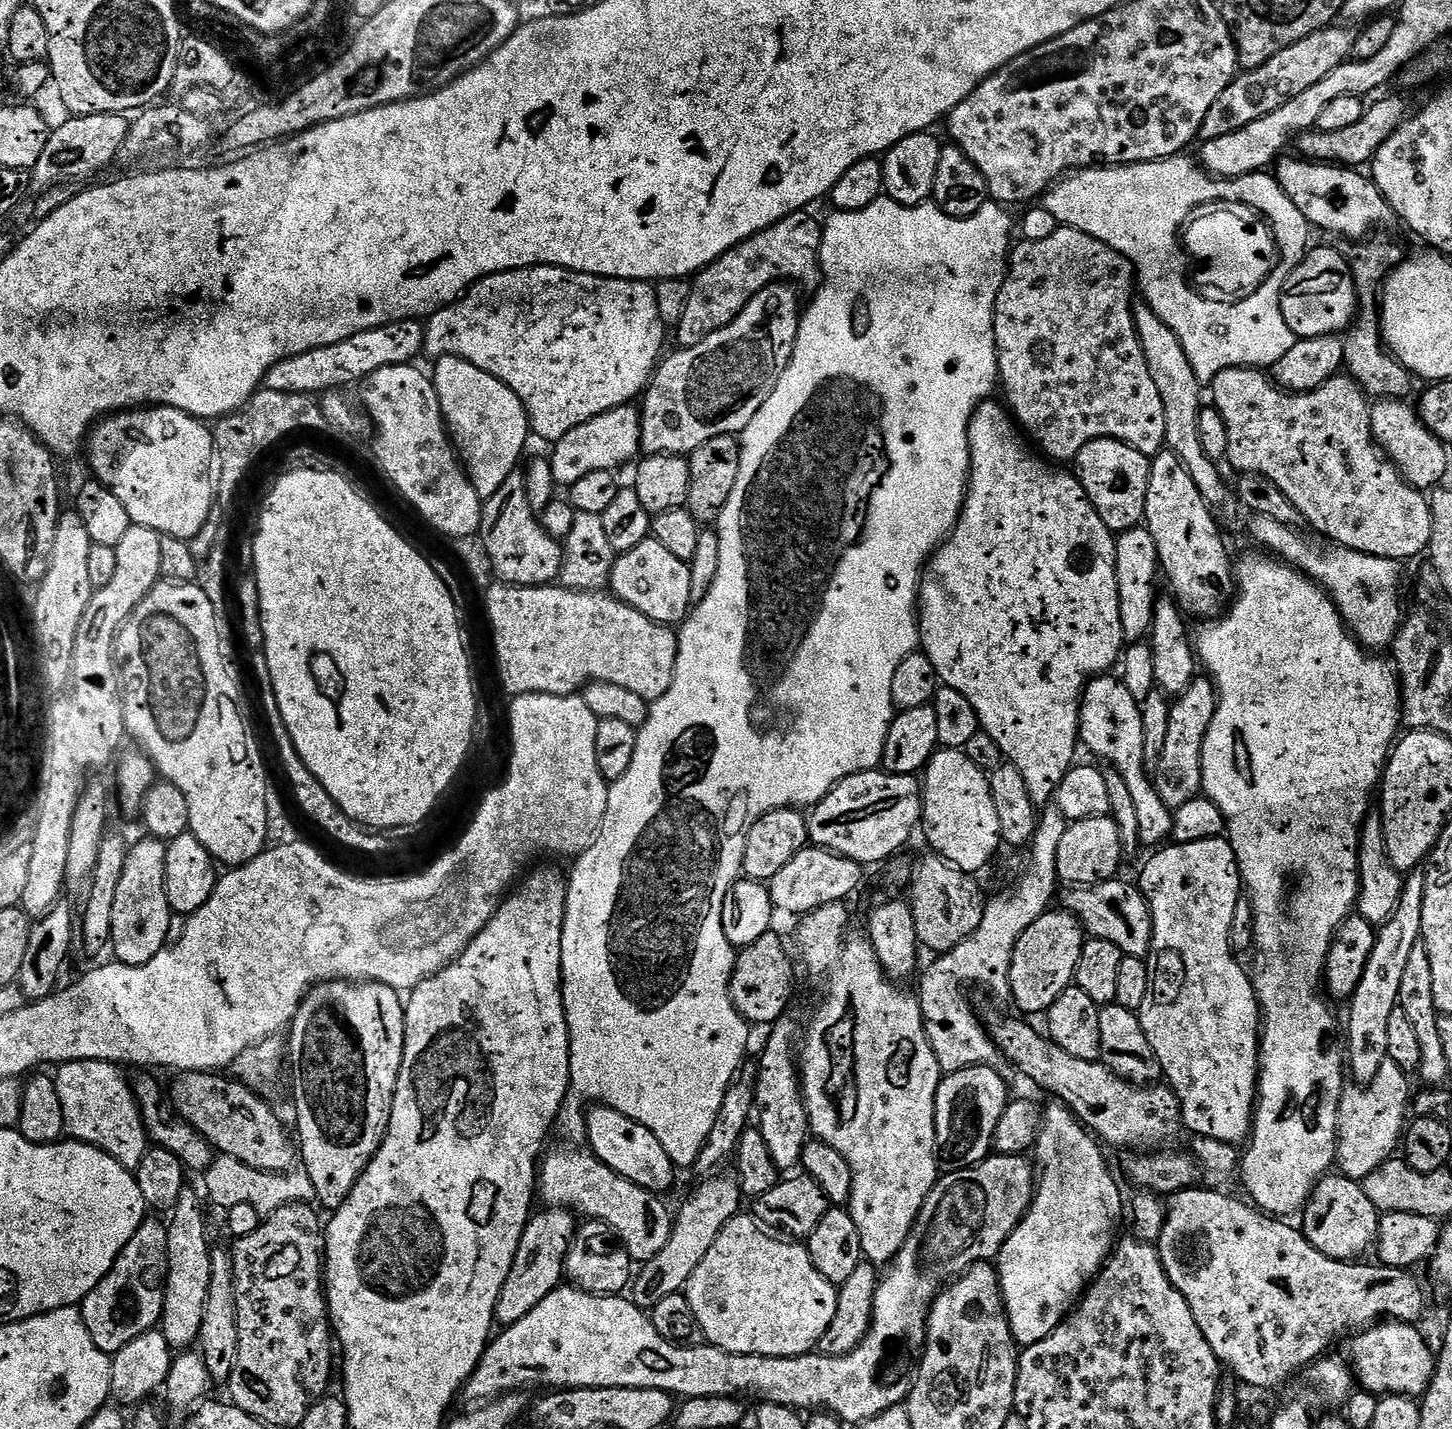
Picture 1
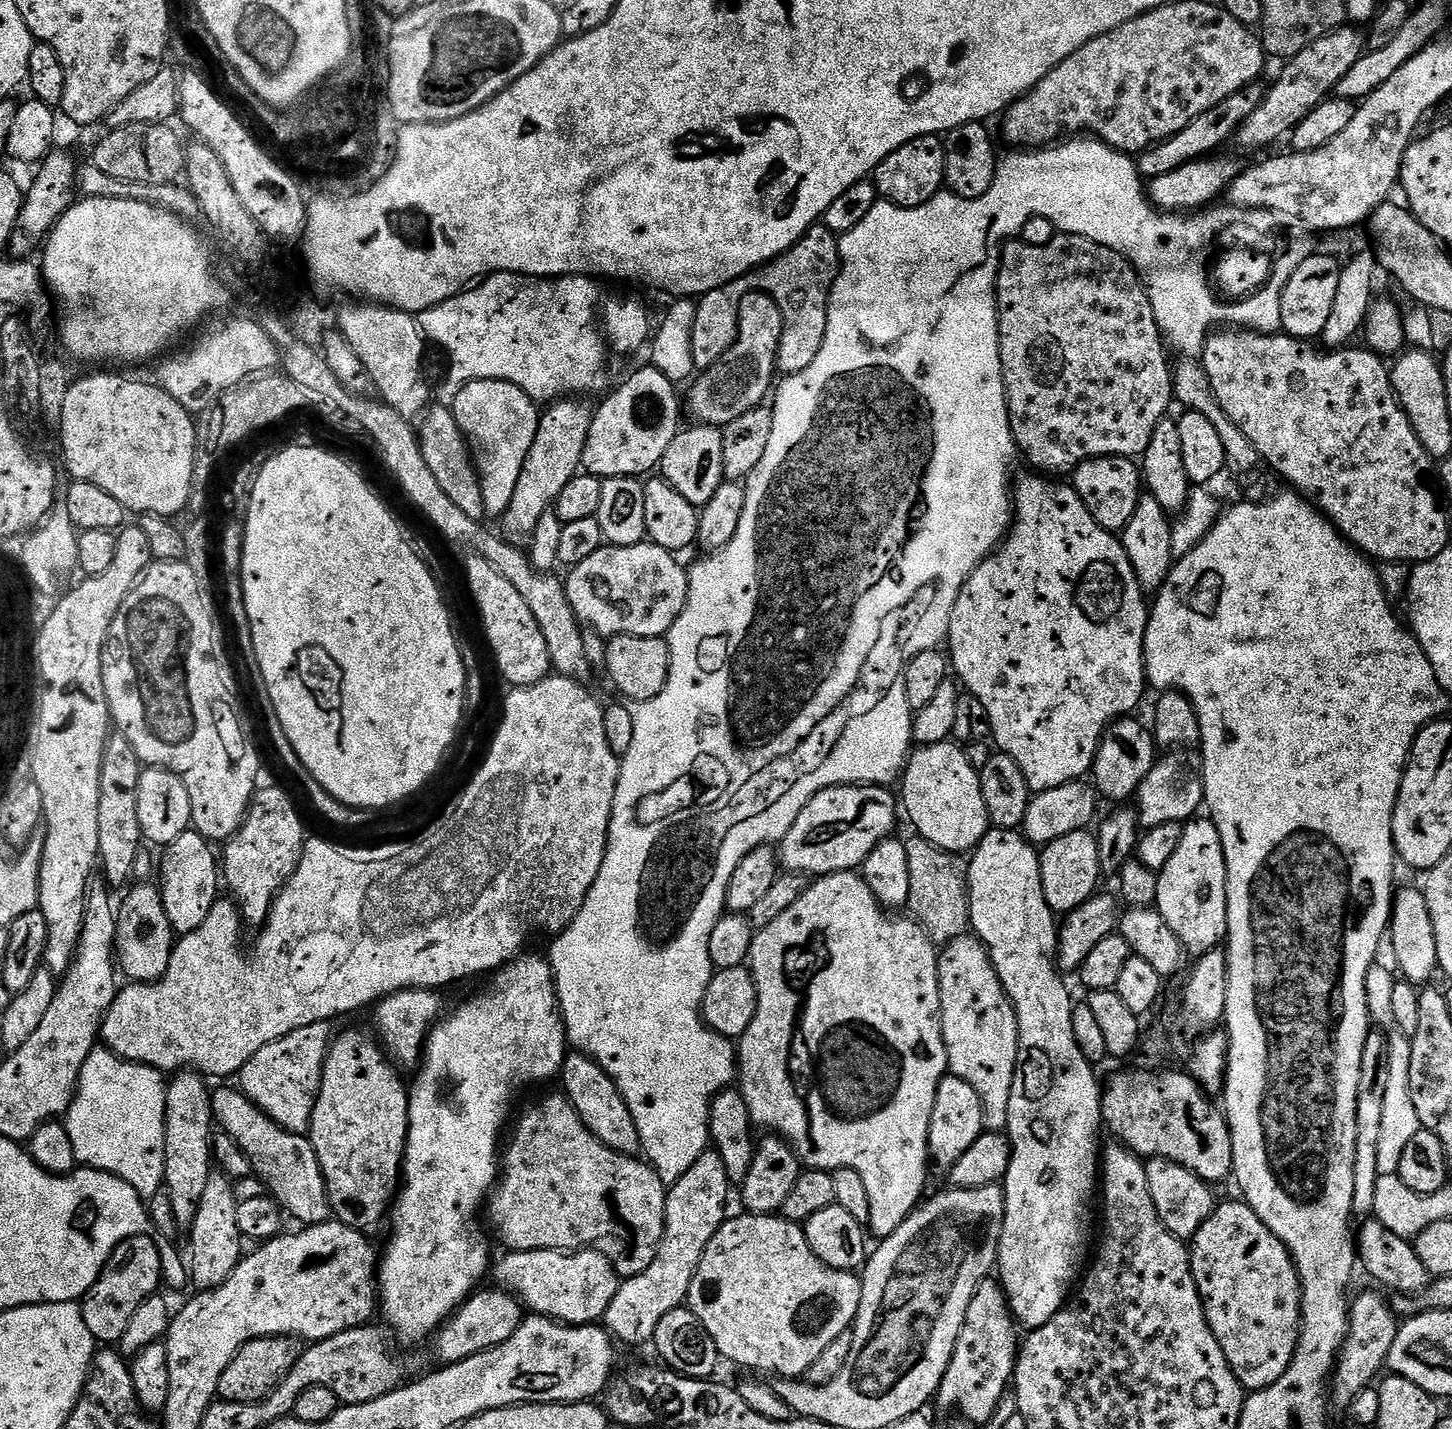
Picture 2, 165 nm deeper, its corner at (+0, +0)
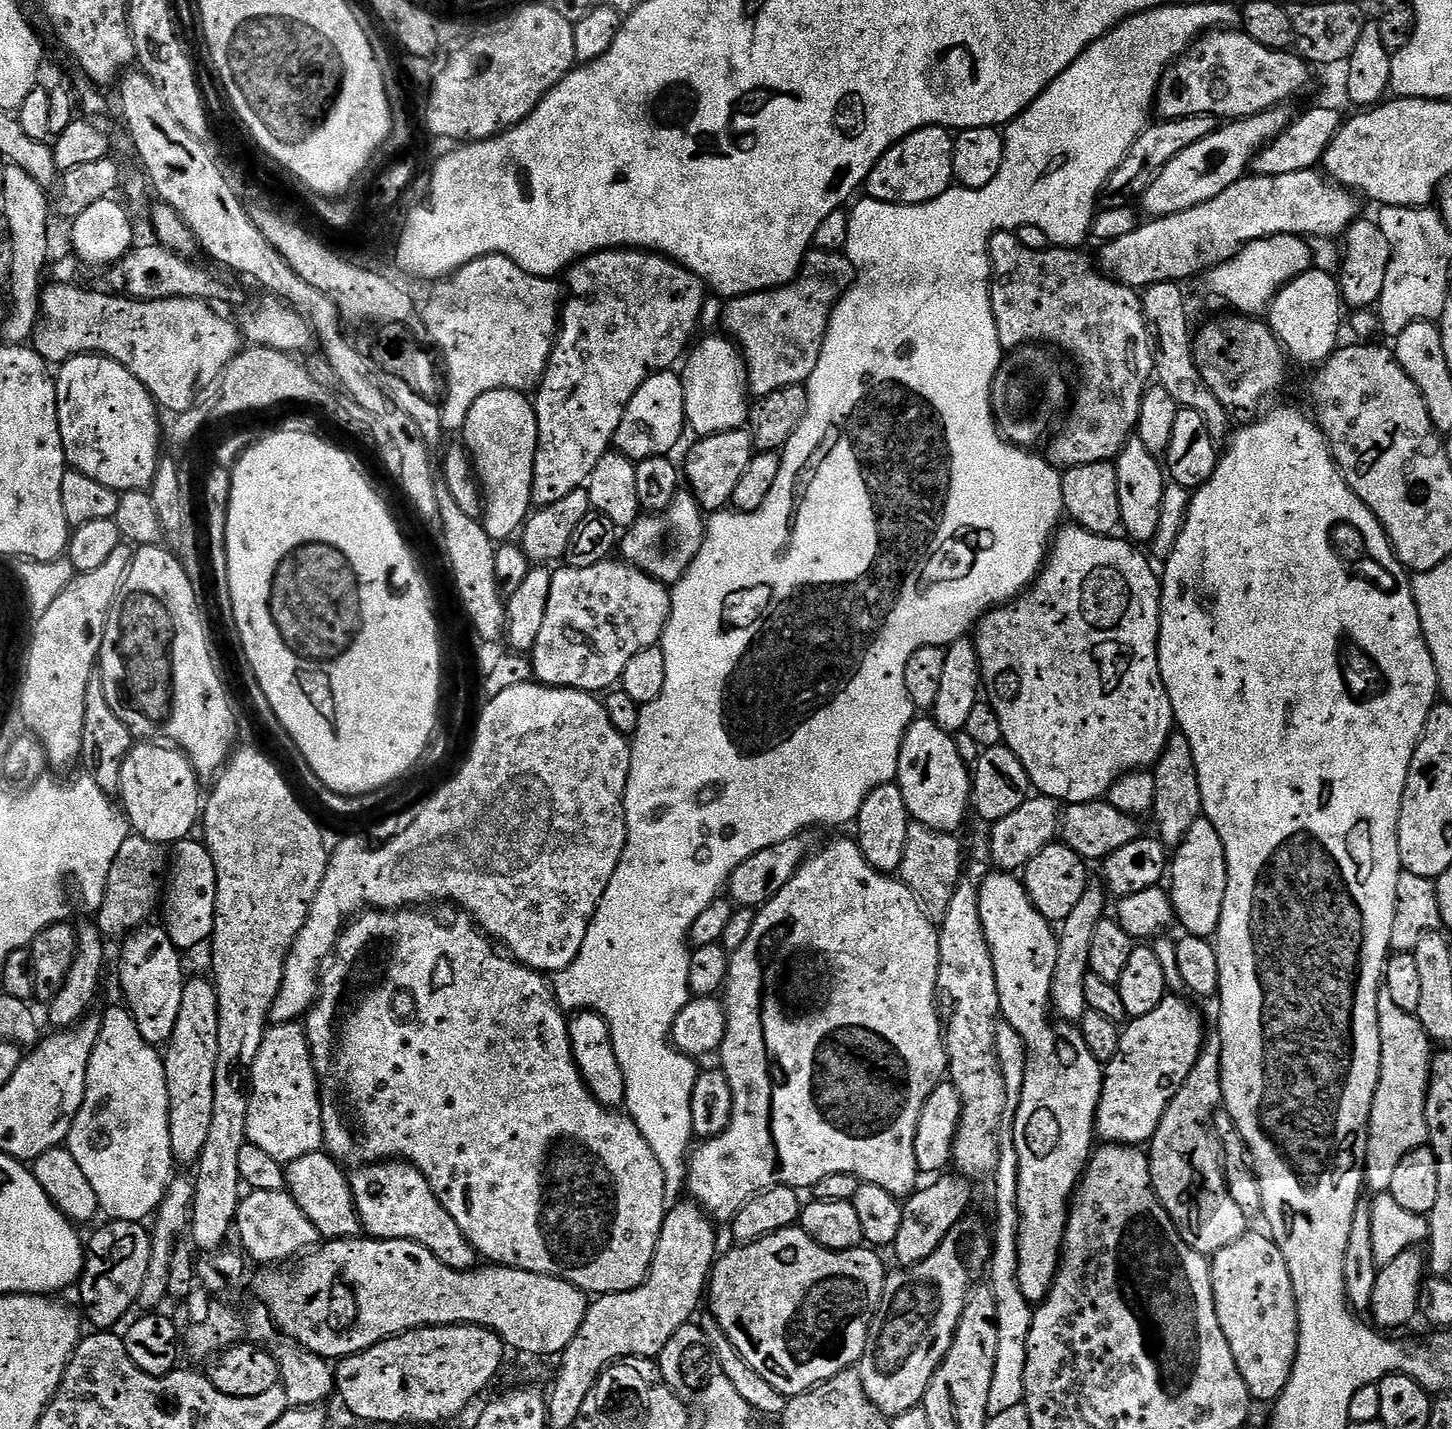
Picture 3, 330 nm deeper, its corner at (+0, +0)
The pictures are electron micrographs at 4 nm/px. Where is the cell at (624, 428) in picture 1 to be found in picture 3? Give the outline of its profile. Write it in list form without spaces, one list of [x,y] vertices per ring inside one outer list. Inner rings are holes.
[[[657,370],[638,386],[634,398],[626,406],[622,414],[622,422],[618,422],[618,430],[614,441],[615,451],[629,456],[631,460],[641,461],[651,456],[668,456],[676,448],[676,443],[686,433],[684,418],[684,382],[672,370]]]

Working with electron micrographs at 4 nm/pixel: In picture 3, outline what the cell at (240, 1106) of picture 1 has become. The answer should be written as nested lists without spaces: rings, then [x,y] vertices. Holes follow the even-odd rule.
[[[327,1151],[306,1154],[305,1157],[288,1162],[286,1190],[294,1198],[294,1202],[302,1206],[302,1214],[306,1214],[310,1222],[314,1222],[325,1241],[350,1240],[361,1235],[360,1216],[356,1213],[349,1173]]]

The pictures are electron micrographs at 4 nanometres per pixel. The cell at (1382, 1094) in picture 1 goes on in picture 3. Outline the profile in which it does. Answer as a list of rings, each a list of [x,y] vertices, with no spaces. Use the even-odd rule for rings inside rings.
[[[1381,987],[1378,994],[1378,1034],[1382,1042],[1380,1055],[1380,1081],[1374,1094],[1372,1113],[1368,1119],[1368,1153],[1364,1163],[1364,1178],[1373,1193],[1387,1193],[1394,1169],[1415,1148],[1425,1147],[1426,1090],[1430,1066],[1434,1055],[1433,1045],[1426,1030],[1415,1014],[1401,1010],[1390,990]]]

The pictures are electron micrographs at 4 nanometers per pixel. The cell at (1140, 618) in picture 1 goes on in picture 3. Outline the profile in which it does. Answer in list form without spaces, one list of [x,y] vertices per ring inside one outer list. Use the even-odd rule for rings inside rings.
[[[1135,438],[1125,444],[1114,463],[1118,474],[1120,528],[1129,541],[1140,546],[1147,545],[1160,534],[1162,494],[1166,483],[1165,469],[1161,461],[1154,454],[1150,454],[1150,450],[1146,450],[1146,446],[1142,446],[1142,442]]]

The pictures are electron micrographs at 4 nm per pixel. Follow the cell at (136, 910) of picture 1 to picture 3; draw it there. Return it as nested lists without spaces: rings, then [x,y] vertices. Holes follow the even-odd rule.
[[[152,927],[137,928],[123,941],[124,949],[120,952],[120,988],[124,991],[123,1003],[132,1013],[138,1030],[142,1030],[142,1038],[146,1038],[146,1042],[151,1044],[164,1046],[174,1030],[174,1022],[178,1022],[178,1006],[182,1006],[182,990],[186,983],[186,975],[184,976],[184,968],[180,965],[181,949],[176,948],[174,942],[170,942],[163,927]]]

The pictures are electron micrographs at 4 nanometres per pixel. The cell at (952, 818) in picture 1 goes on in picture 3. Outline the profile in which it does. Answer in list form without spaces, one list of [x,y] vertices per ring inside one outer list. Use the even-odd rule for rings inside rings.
[[[931,718],[913,719],[904,732],[902,750],[898,758],[895,783],[900,785],[906,810],[917,824],[924,824],[935,832],[955,833],[970,816],[972,778],[969,765],[958,758],[958,746],[953,733],[942,730]]]

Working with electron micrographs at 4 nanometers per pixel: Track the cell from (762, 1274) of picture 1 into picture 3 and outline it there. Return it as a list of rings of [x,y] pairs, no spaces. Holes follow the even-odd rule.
[[[799,1226],[783,1228],[774,1234],[763,1236],[753,1244],[732,1246],[725,1256],[723,1253],[712,1265],[710,1283],[706,1289],[707,1303],[712,1303],[710,1315],[716,1319],[718,1326],[726,1334],[726,1338],[730,1338],[730,1342],[738,1350],[738,1354],[742,1354],[744,1361],[750,1366],[754,1366],[754,1370],[758,1370],[758,1374],[762,1374],[762,1378],[766,1378],[766,1382],[770,1382],[770,1386],[774,1386],[774,1390],[778,1390],[783,1396],[789,1398],[808,1392],[814,1386],[834,1379],[839,1372],[844,1372],[848,1368],[856,1368],[859,1365],[862,1354],[866,1350],[872,1317],[875,1316],[876,1308],[880,1305],[884,1289],[886,1267],[884,1268],[884,1264],[876,1252],[879,1251],[868,1246],[851,1248],[845,1252],[831,1252],[828,1248],[823,1248],[818,1242],[810,1239],[803,1228]]]

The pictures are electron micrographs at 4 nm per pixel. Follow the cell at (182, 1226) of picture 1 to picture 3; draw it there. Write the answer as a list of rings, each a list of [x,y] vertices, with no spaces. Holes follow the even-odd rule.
[[[189,979],[182,990],[182,1006],[178,1006],[178,1022],[163,1049],[170,1146],[177,1165],[195,1165],[214,1118],[214,1070],[218,1066],[218,994],[211,979]]]

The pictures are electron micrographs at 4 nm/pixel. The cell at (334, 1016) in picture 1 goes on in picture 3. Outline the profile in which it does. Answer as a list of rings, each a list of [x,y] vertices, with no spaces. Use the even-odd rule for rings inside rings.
[[[381,1162],[360,1166],[351,1173],[350,1183],[356,1203],[356,1213],[360,1216],[361,1227],[371,1239],[413,1240],[426,1246],[430,1250],[430,1254],[434,1254],[443,1264],[454,1270],[471,1272],[477,1267],[478,1253],[475,1246],[462,1234],[458,1222],[454,1222],[454,1218],[448,1213],[446,1206],[440,1204],[440,1199],[434,1194],[430,1182],[416,1169],[414,1164]]]

